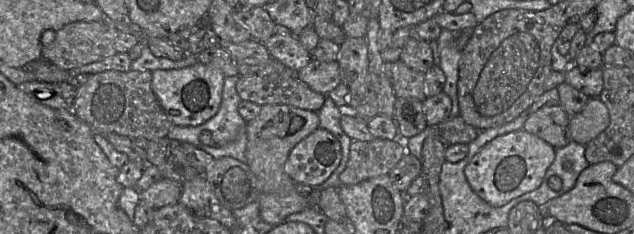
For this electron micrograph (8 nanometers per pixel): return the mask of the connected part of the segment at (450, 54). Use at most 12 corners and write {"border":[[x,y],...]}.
{"border":[[441,30],[437,39],[443,91],[451,98],[450,117],[459,116],[457,82],[461,51],[454,32]]}

